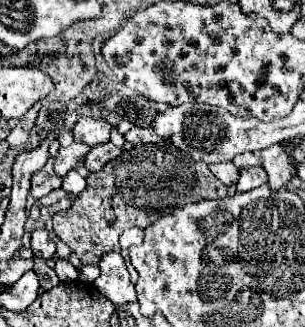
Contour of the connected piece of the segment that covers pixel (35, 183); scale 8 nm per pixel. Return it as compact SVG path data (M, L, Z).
M50 157L48 163L36 175L32 175L30 193L36 199L40 199L40 197L48 195L52 189L60 189L60 187L62 187L62 177L54 175L54 157Z

